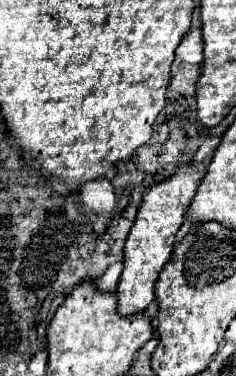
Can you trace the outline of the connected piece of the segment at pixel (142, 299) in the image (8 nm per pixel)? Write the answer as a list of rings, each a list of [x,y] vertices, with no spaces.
[[[205,164],[179,166],[179,170],[165,182],[151,186],[139,206],[137,218],[129,230],[125,248],[123,248],[123,272],[117,284],[117,312],[121,316],[133,316],[143,312],[153,302],[153,288],[159,278],[159,272],[167,264],[173,252],[173,240],[183,224],[183,214],[191,204],[191,198],[197,192],[197,186],[205,174]]]

